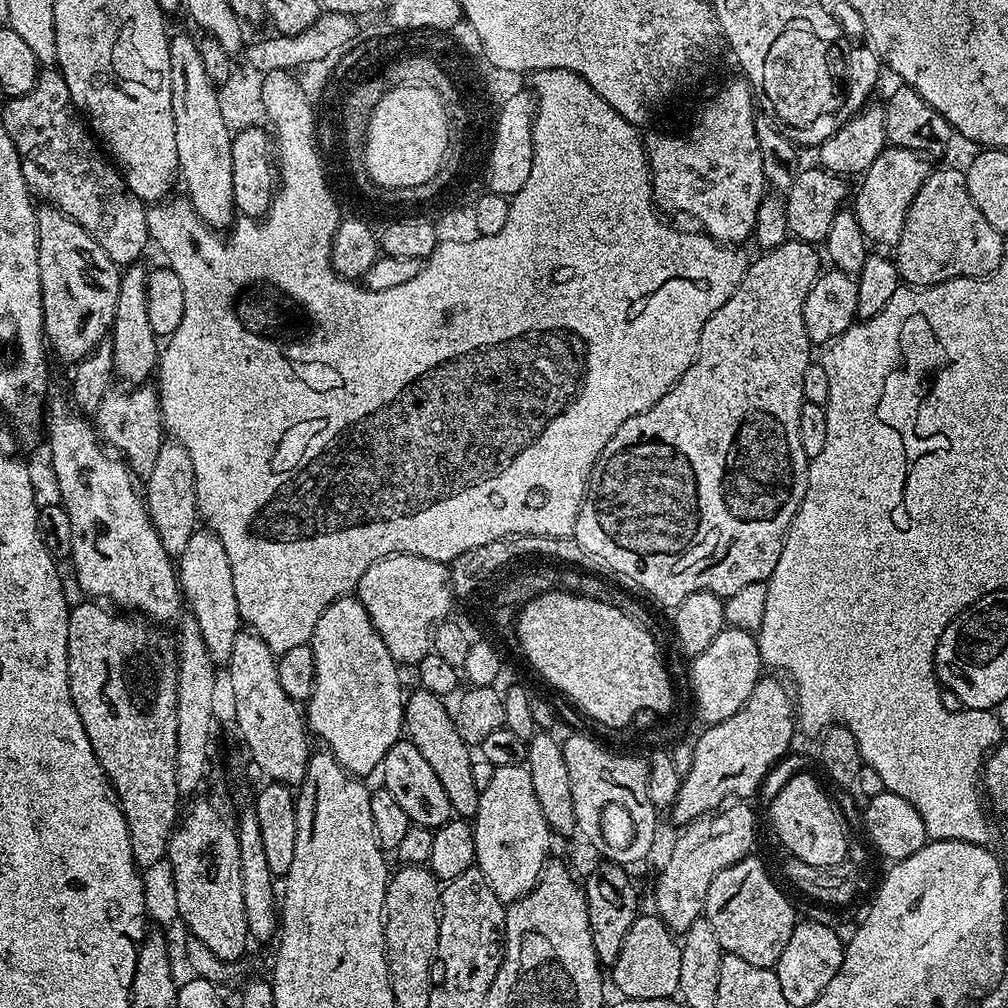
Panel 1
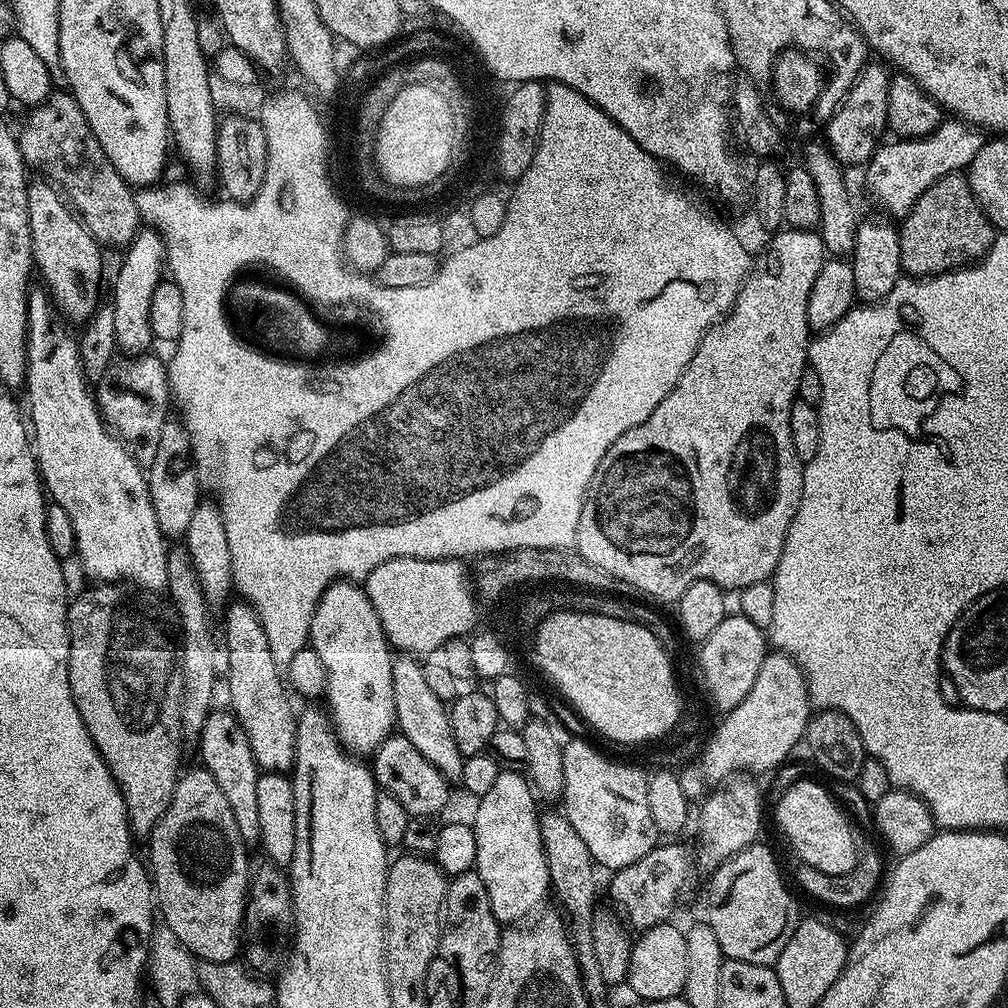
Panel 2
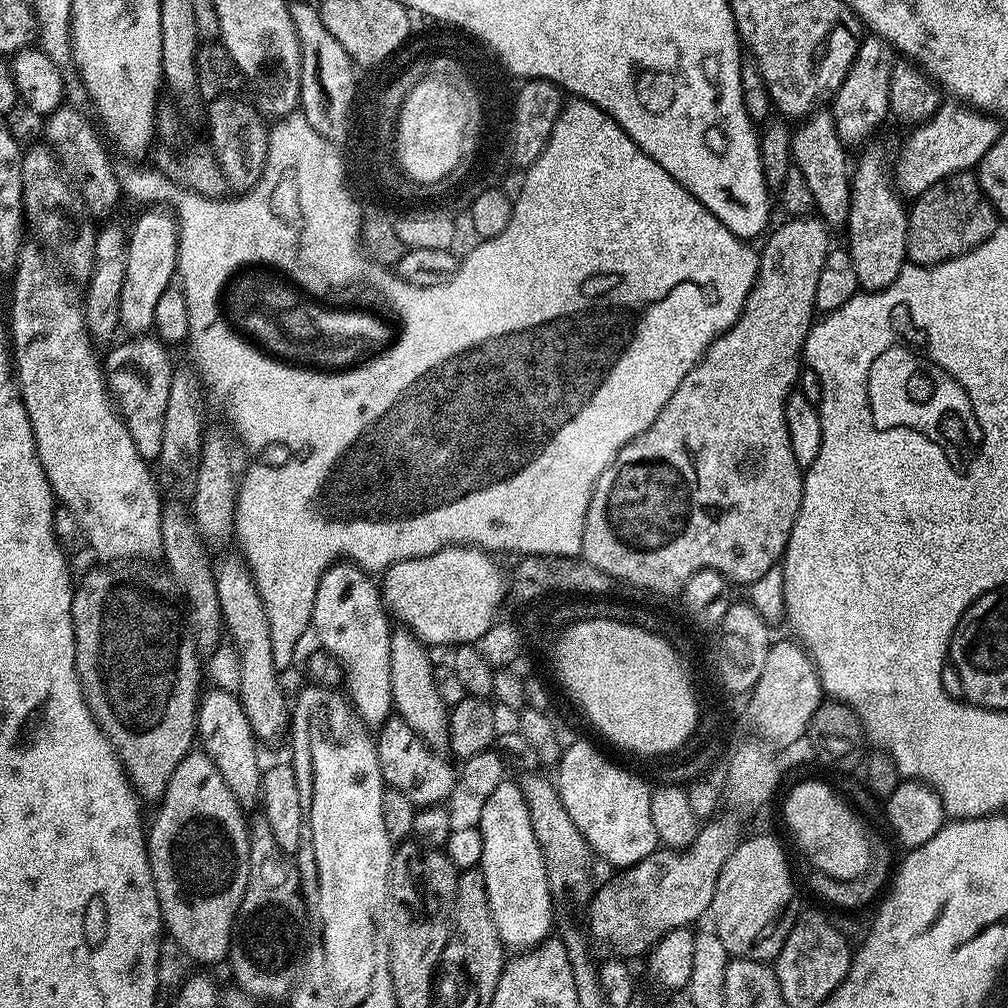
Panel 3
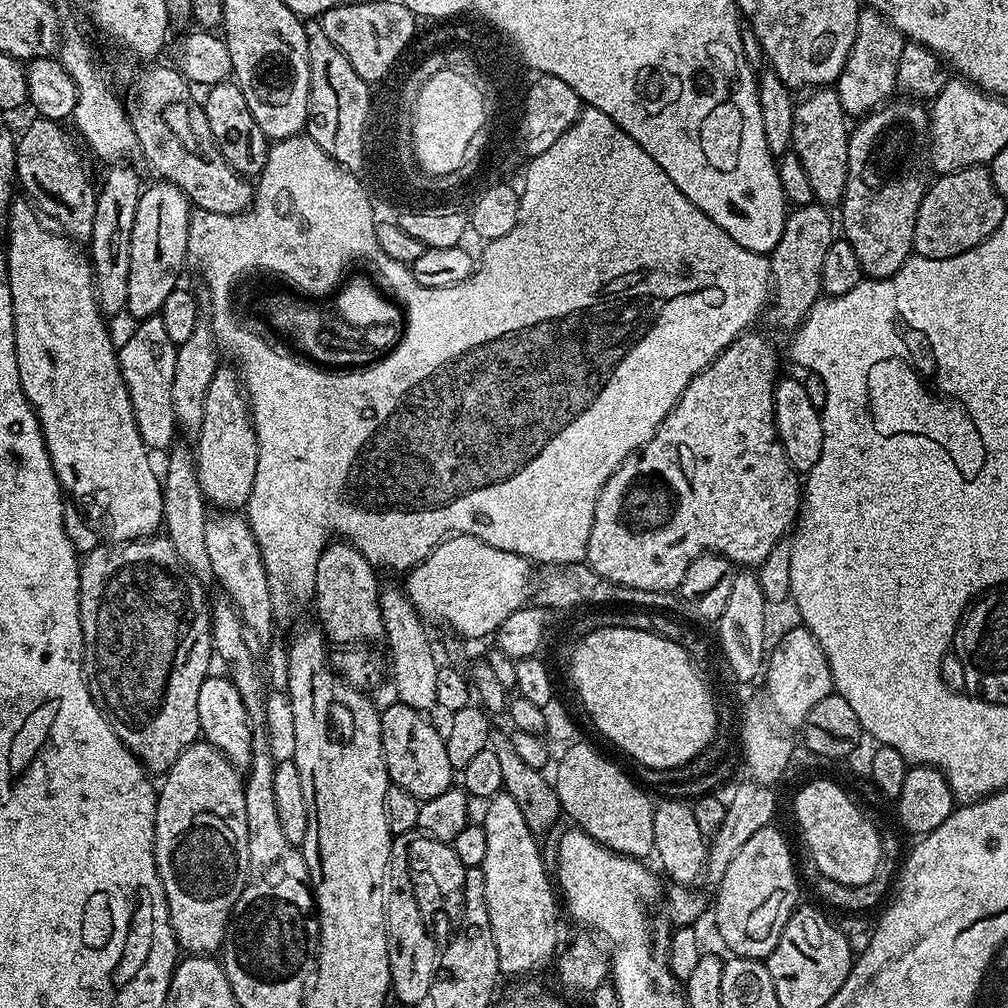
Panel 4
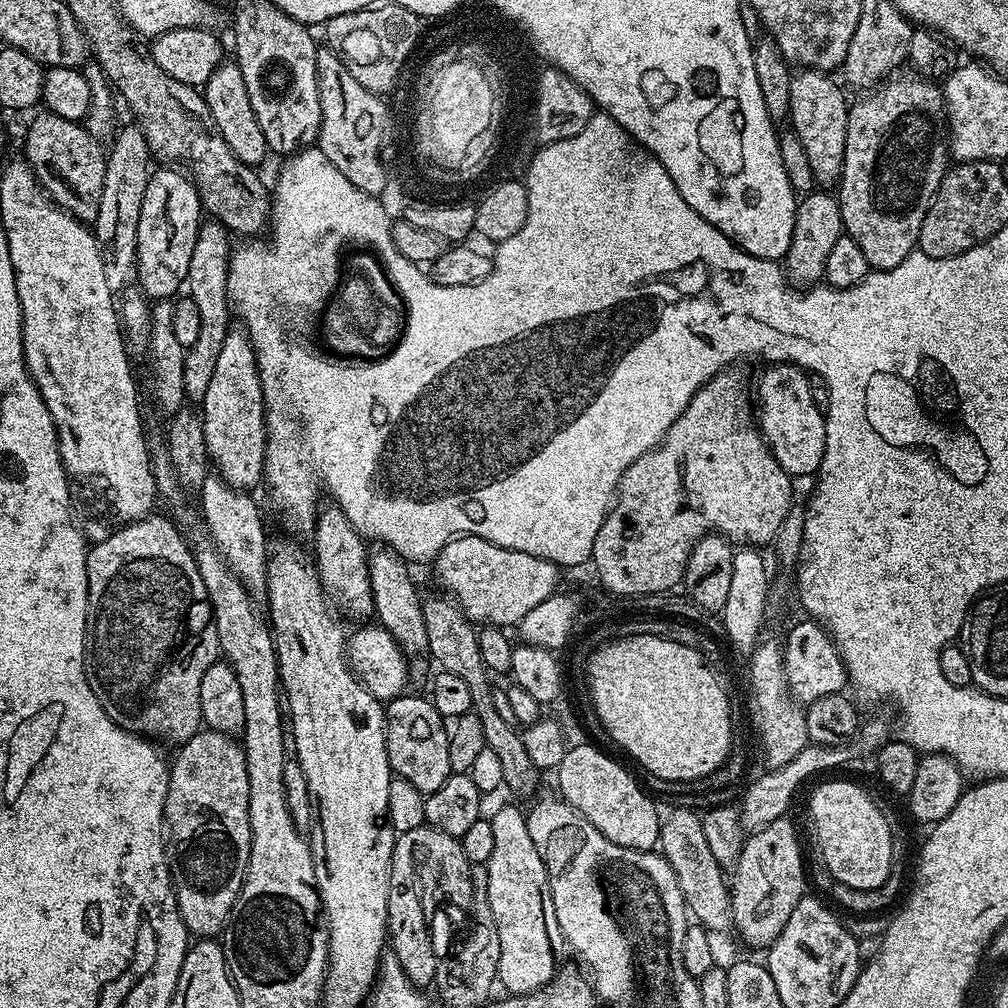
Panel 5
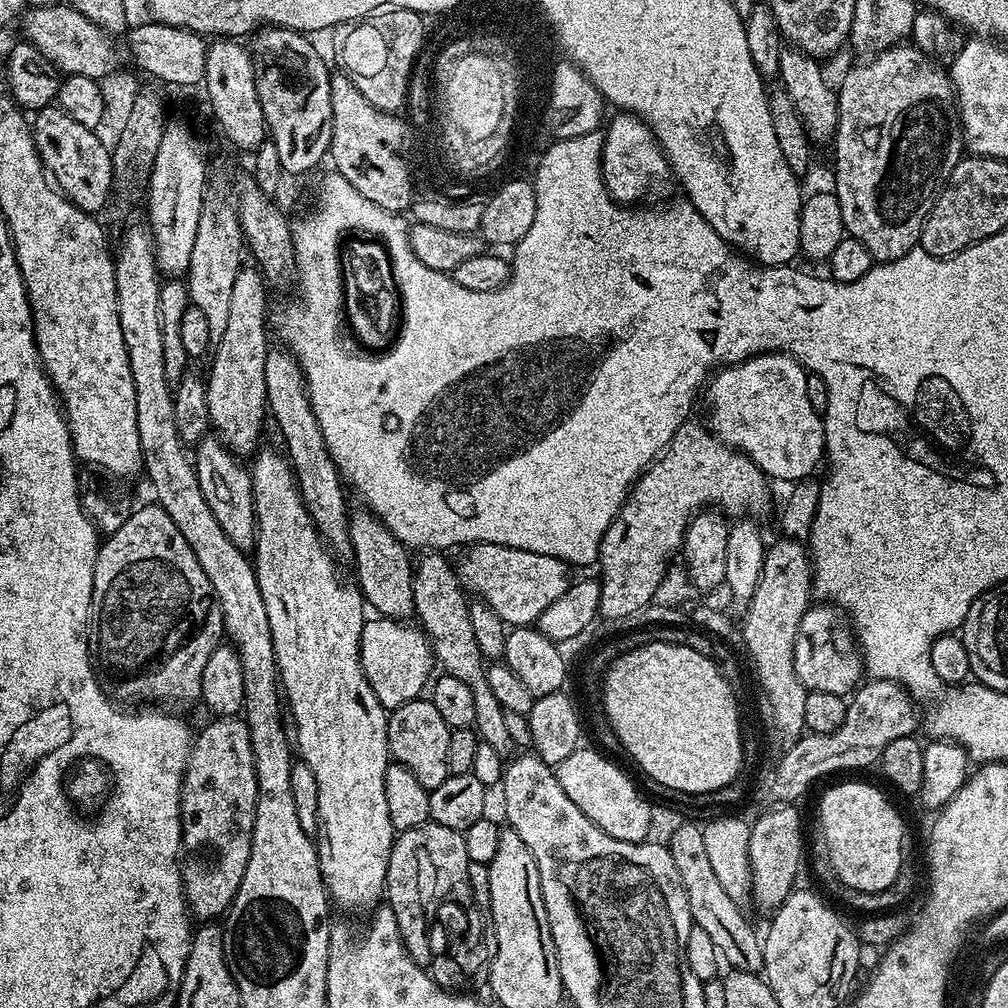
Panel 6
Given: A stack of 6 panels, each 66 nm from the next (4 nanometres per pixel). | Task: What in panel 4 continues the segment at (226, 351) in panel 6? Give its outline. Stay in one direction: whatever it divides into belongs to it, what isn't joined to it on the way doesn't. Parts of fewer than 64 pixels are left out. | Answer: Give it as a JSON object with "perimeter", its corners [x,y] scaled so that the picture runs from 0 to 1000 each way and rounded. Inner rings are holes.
{"perimeter":[[[215,364],[212,375],[208,375],[204,407],[200,407],[198,431],[192,437],[199,489],[203,497],[214,506],[241,505],[248,494],[248,486],[252,484],[252,470],[256,466],[258,440],[254,438],[239,370],[233,364],[230,365]]]}

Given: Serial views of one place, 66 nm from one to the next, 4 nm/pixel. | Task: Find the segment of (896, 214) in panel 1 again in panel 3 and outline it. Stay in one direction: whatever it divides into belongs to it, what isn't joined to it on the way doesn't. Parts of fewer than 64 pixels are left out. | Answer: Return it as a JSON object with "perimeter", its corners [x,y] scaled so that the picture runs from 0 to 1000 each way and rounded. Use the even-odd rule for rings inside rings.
{"perimeter":[[[955,101],[934,102],[933,108],[917,120],[906,126],[887,163],[887,178],[890,188],[897,196],[914,194],[923,185],[940,178],[940,176],[967,168],[972,158],[990,141],[994,130],[993,120],[989,116],[973,111]]]}

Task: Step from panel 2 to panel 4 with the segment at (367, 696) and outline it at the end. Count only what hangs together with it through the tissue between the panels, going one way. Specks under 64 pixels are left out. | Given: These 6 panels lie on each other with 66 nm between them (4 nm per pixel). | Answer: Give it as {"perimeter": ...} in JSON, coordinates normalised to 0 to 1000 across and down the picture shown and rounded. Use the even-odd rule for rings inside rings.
{"perimeter":[[[326,538],[315,554],[313,563],[313,589],[312,604],[317,610],[315,616],[322,632],[333,641],[361,641],[365,635],[376,636],[381,629],[379,621],[379,605],[377,604],[377,588],[379,579],[373,576],[374,564],[351,541],[344,538]]]}

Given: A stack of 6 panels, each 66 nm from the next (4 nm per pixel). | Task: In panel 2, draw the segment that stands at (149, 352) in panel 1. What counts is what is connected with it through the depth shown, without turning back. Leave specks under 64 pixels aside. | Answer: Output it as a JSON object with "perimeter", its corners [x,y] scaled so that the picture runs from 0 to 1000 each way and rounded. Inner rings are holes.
{"perimeter":[[[140,228],[135,231],[125,249],[123,259],[111,278],[109,301],[113,308],[113,335],[115,344],[123,351],[143,351],[153,341],[149,327],[149,295],[153,284],[157,284],[165,270],[163,237],[154,228]]]}

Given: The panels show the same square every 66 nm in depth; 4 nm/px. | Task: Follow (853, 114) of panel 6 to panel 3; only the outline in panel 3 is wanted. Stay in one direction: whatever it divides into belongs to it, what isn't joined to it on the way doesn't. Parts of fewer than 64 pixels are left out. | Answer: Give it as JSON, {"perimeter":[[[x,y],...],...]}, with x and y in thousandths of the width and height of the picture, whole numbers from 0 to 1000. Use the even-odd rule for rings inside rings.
{"perimeter":[[[857,155],[850,163],[848,160],[844,176],[845,199],[839,223],[839,245],[847,260],[853,286],[858,290],[874,290],[891,276],[901,258],[901,206],[875,156]]]}

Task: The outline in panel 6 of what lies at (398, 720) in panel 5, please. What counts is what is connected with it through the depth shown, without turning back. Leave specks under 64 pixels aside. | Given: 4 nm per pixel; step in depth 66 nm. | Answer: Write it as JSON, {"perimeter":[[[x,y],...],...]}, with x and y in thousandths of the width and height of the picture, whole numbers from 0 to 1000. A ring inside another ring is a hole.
{"perimeter":[[[414,692],[385,706],[385,744],[388,753],[403,760],[403,764],[407,764],[407,768],[411,768],[411,772],[415,772],[415,776],[426,784],[438,780],[446,769],[442,744],[446,740],[447,727],[448,723],[439,714],[438,708],[435,708],[428,693]]]}

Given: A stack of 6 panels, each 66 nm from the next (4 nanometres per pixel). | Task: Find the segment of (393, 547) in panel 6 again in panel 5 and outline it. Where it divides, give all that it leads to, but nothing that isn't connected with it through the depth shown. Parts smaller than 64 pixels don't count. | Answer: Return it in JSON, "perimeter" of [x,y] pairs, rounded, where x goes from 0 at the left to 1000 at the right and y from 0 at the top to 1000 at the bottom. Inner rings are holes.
{"perimeter":[[[380,542],[374,543],[365,553],[365,569],[367,585],[371,593],[369,606],[378,623],[391,633],[393,639],[401,646],[402,652],[421,651],[425,645],[423,637],[423,613],[421,612],[421,595],[409,576],[406,561],[394,548],[388,548]]]}

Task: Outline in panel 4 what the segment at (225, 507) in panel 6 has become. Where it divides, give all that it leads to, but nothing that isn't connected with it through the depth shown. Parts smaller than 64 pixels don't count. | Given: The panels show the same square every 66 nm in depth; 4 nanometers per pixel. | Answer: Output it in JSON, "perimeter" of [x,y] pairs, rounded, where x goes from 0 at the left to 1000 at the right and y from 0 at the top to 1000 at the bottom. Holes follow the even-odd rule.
{"perimeter":[[[234,506],[215,507],[205,513],[203,526],[204,545],[208,550],[208,561],[211,562],[213,578],[215,580],[218,578],[226,586],[225,594],[233,601],[234,607],[240,613],[247,628],[255,636],[257,636],[256,634],[262,635],[261,637],[269,636],[274,610],[268,597],[264,562],[260,558],[260,550],[256,546],[256,538],[252,534],[252,526],[248,526],[246,521],[245,511]]]}

